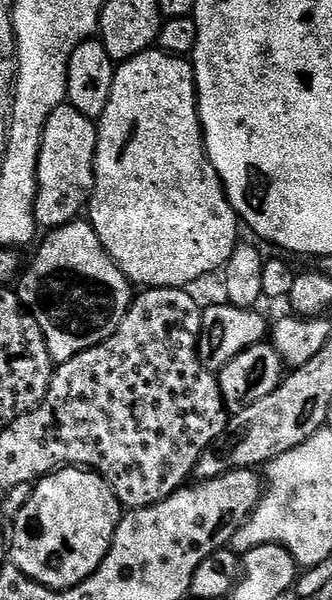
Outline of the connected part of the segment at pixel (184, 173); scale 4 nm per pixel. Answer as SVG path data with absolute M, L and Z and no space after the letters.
M150 50L116 65L111 98L107 98L107 110L97 124L93 195L87 205L87 219L119 270L142 289L193 286L189 284L212 272L220 273L229 263L239 243L239 217L205 149L197 113L197 83L188 59Z

